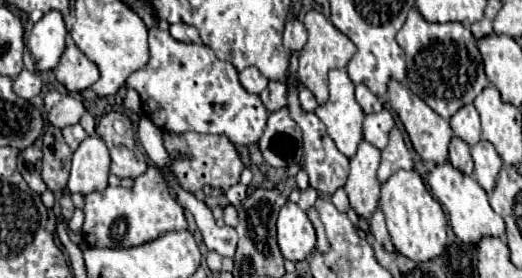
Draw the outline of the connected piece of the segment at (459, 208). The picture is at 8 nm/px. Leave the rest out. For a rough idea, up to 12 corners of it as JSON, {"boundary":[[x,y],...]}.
{"boundary":[[437,165],[433,197],[449,213],[455,235],[477,245],[505,239],[503,219],[473,177]]}

